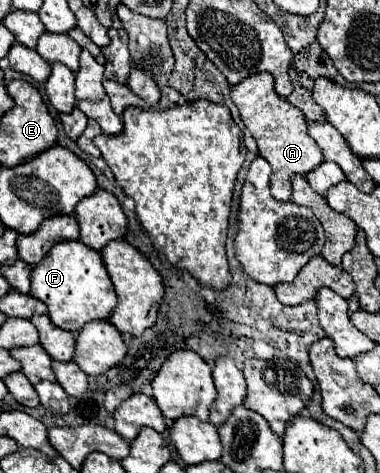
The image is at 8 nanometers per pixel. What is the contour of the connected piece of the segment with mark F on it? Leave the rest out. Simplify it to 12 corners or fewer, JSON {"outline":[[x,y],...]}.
{"outline":[[50,249],[30,295],[66,331],[108,319],[116,293],[102,255]]}

